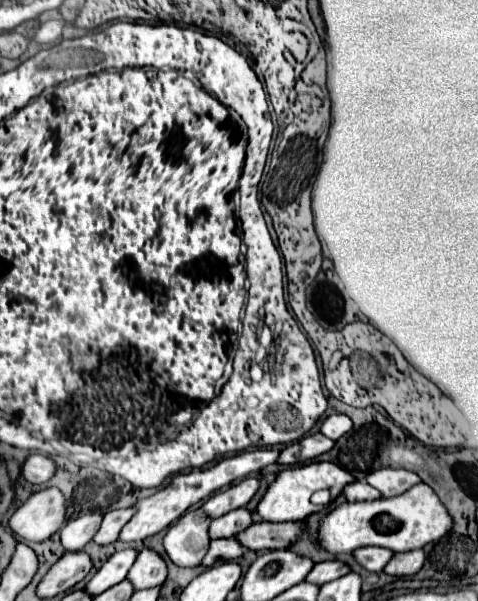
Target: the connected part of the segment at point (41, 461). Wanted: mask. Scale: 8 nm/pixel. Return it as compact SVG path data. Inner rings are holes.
M31 454L21 464L21 476L29 484L45 486L53 474L55 474L55 462L43 454Z

